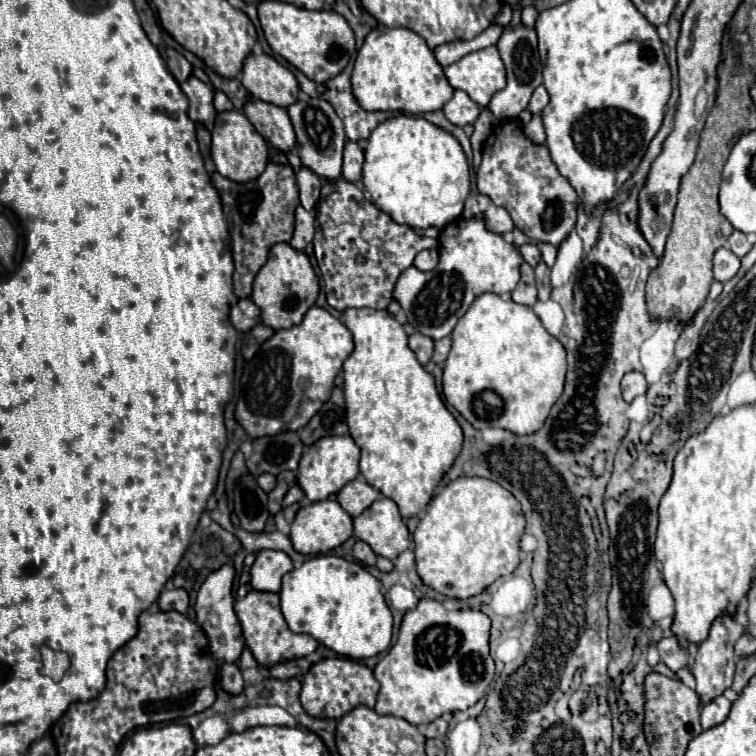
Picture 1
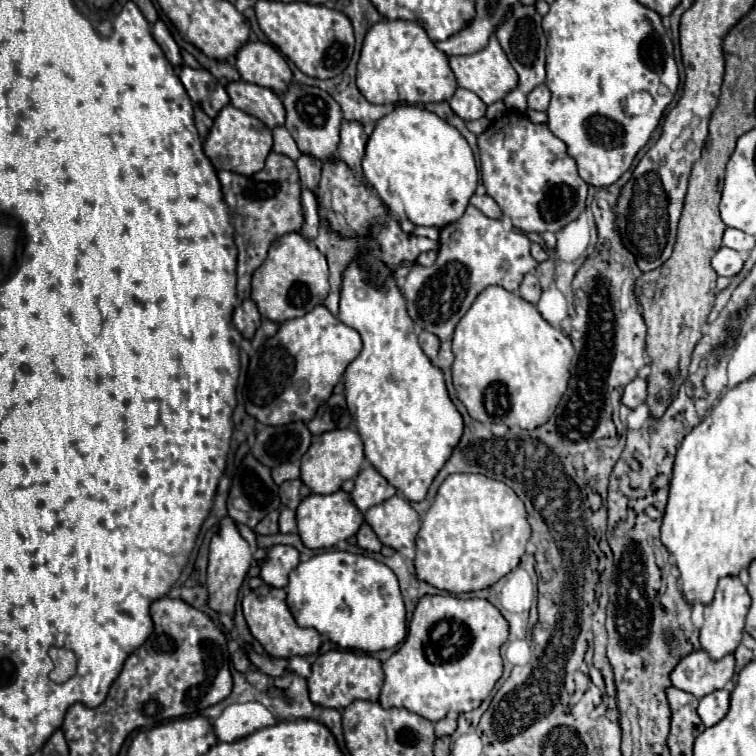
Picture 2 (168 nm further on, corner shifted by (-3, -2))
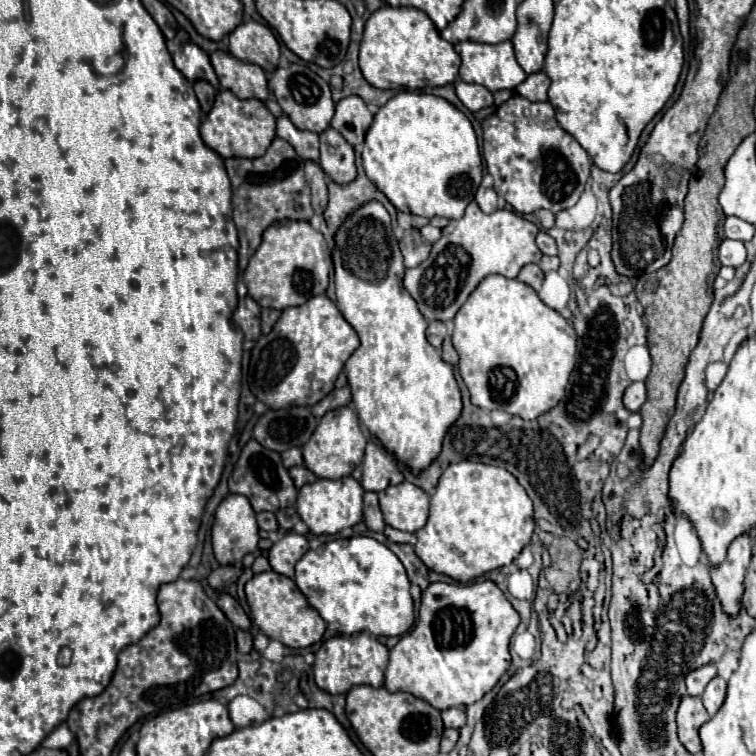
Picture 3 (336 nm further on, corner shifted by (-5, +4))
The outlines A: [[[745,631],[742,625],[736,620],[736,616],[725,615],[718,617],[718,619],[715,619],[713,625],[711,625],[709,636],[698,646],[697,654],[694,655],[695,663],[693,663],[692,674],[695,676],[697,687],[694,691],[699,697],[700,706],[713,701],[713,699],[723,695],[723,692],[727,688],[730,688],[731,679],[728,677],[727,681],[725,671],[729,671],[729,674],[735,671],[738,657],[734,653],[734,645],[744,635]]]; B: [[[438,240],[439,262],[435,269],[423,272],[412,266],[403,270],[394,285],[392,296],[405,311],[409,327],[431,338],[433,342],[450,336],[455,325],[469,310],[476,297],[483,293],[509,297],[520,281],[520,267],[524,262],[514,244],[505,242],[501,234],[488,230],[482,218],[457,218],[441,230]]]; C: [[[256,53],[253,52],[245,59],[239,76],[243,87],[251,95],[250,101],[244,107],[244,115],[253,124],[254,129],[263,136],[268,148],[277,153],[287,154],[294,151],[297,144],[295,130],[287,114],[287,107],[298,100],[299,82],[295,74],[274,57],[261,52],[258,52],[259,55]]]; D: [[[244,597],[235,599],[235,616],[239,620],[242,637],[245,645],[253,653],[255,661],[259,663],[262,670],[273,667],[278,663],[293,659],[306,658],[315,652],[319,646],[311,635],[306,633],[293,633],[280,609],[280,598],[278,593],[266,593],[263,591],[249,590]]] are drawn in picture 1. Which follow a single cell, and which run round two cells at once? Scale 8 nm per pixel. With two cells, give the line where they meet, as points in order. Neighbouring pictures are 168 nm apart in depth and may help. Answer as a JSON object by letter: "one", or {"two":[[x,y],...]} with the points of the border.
{"A":"one","B":"one","C":{"two":[[251,99],[265,100],[286,109]]},"D":"one"}

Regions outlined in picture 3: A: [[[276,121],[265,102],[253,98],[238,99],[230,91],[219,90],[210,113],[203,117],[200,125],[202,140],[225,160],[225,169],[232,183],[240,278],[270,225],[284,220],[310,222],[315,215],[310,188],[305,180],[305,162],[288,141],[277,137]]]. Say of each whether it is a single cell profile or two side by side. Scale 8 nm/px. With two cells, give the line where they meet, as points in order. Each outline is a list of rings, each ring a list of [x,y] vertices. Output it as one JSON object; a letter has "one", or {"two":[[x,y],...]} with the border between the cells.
{"A":{"two":[[276,135],[269,147],[260,156],[255,158],[234,156],[228,157],[225,160]]}}

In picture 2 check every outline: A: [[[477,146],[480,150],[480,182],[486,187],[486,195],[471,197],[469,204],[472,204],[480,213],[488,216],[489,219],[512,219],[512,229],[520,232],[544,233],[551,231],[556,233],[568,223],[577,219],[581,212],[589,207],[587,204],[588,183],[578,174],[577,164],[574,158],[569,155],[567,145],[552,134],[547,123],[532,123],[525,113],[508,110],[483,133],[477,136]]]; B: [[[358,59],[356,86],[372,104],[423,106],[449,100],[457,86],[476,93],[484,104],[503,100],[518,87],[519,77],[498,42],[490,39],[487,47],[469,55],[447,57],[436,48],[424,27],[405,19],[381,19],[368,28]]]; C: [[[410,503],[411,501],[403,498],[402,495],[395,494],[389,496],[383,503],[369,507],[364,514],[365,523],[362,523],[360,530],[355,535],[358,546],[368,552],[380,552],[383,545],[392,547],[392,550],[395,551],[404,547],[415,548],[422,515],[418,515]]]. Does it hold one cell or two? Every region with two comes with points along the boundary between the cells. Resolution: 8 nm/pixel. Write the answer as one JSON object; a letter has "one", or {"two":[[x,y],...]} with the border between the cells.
{"A":{"two":[[486,194],[497,204],[504,217]]},"B":{"two":[[449,58],[448,64],[457,85]]},"C":{"two":[[365,522],[371,527],[382,545]]}}

